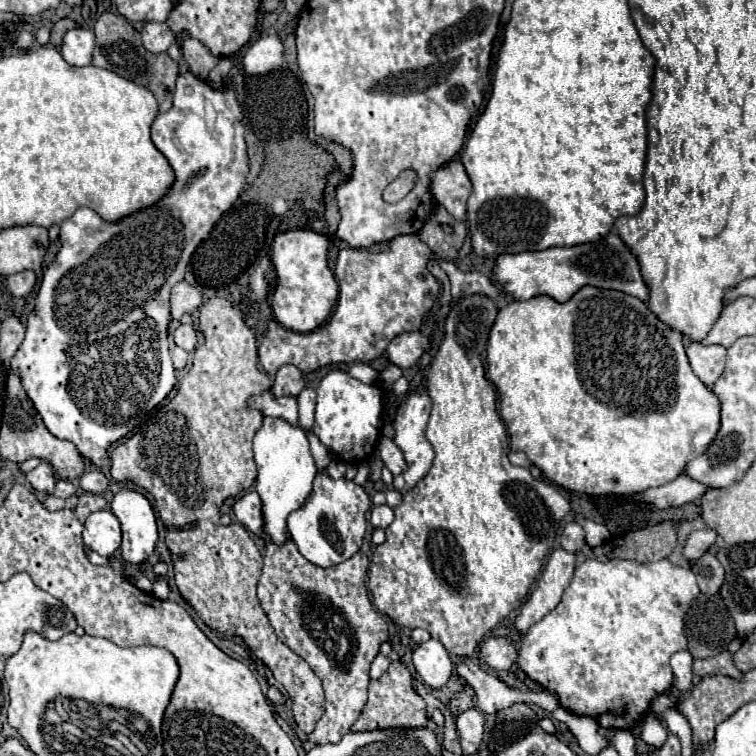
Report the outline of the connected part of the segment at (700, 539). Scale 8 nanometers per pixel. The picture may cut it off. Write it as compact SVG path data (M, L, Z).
M702 529L702 531L692 531L682 547L682 555L688 561L696 561L704 551L708 551L716 543L716 533L712 529Z

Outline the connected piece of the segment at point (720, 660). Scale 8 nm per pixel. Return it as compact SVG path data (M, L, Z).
M722 651L714 657L708 657L708 659L694 659L694 665L692 665L694 673L700 675L700 677L706 677L706 675L730 675L734 679L740 679L742 673L734 667L732 663L732 655L728 651Z

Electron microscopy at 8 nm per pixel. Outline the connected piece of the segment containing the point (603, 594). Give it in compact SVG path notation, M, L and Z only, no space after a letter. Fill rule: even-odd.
M586 559L574 571L570 585L564 589L556 609L530 627L524 635L518 667L542 687L554 691L560 705L576 715L588 715L602 727L630 729L648 709L650 701L672 685L670 655L686 649L684 615L692 599L700 593L690 569L682 569L662 559L656 563L636 561L598 561Z

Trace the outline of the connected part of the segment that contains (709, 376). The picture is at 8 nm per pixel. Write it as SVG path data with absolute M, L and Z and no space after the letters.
M688 343L686 347L688 361L692 365L692 371L696 377L706 385L712 387L714 381L722 375L726 365L726 347L722 345L700 345L700 343Z

